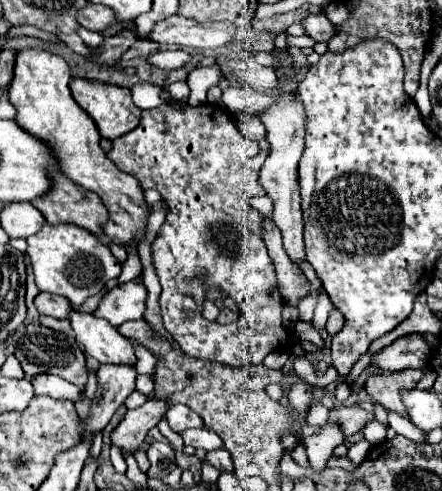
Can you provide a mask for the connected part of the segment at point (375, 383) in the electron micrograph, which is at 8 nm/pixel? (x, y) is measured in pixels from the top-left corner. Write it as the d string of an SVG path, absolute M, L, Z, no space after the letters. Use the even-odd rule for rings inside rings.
M404 369L400 373L370 375L364 389L372 401L382 403L388 411L398 413L400 417L408 419L408 411L402 403L400 391L402 389L416 389L422 375L424 375L424 371L420 371L420 369Z

